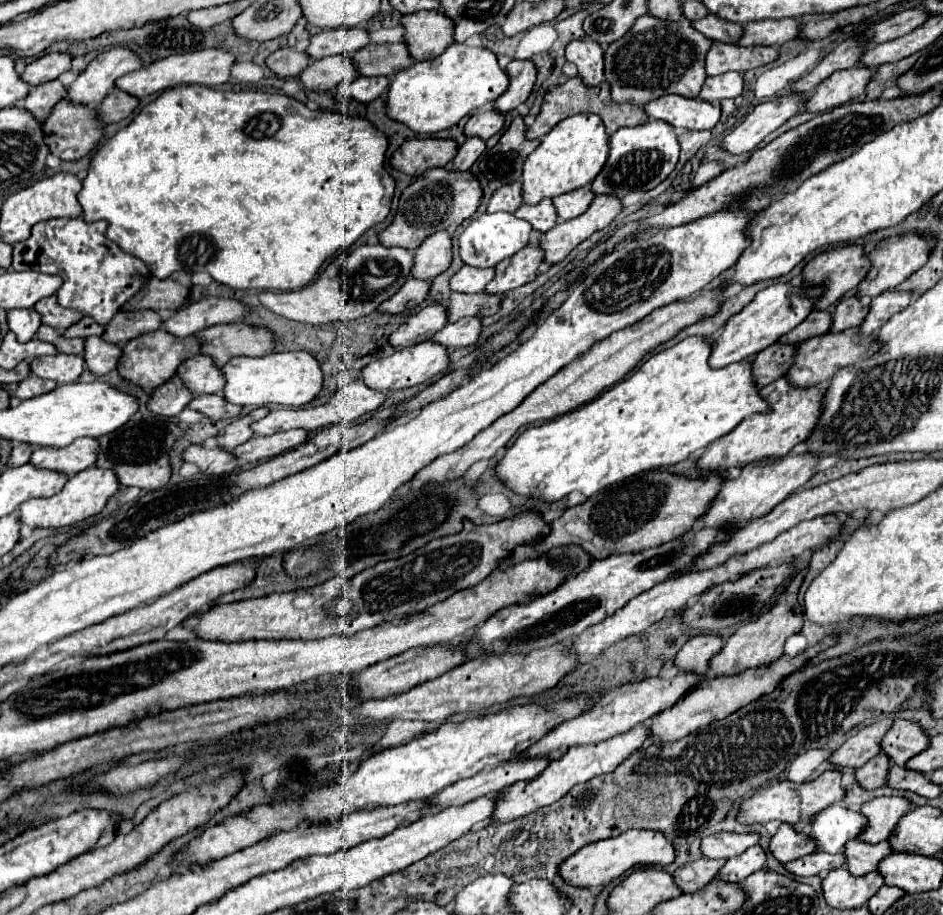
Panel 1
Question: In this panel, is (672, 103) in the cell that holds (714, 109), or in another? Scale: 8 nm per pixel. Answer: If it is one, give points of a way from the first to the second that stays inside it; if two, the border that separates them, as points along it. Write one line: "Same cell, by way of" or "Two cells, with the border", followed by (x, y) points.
Same cell, by way of (714, 111), (673, 98)

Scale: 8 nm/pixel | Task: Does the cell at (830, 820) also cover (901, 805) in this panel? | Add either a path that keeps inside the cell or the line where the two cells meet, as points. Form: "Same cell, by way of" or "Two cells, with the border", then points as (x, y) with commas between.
Two cells, with the border (859, 839), (861, 833), (865, 831), (866, 826), (868, 826), (869, 824), (869, 818), (867, 816), (864, 816), (861, 811)

